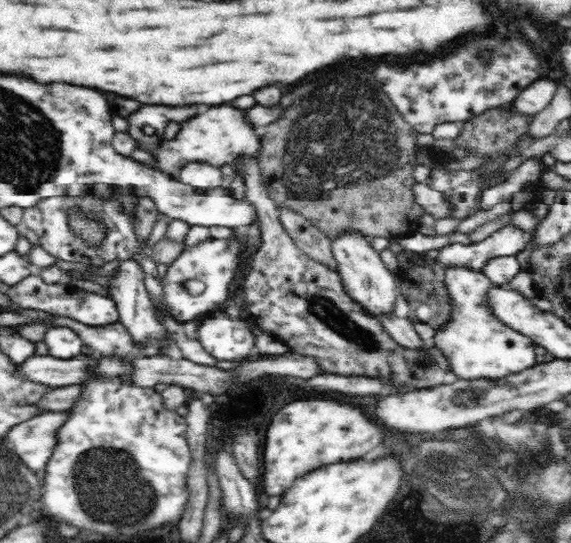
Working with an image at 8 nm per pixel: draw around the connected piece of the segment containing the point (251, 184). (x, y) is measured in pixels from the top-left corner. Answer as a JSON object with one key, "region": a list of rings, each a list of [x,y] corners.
{"region":[[[257,158],[239,159],[234,169],[245,178],[245,197],[253,204],[257,218],[261,219],[260,229],[263,231],[263,247],[259,249],[259,253],[255,253],[253,269],[245,279],[243,287],[247,302],[245,310],[251,315],[252,325],[277,341],[289,345],[291,349],[295,349],[293,352],[317,360],[317,364],[321,364],[326,373],[341,377],[384,379],[392,383],[394,394],[451,383],[454,375],[450,371],[449,357],[437,348],[437,344],[427,342],[423,346],[410,348],[397,343],[381,325],[379,318],[375,319],[353,296],[349,296],[349,292],[345,292],[341,276],[337,272],[329,269],[323,262],[313,261],[299,248],[283,227],[273,197],[270,197],[268,190],[261,185]]]}

